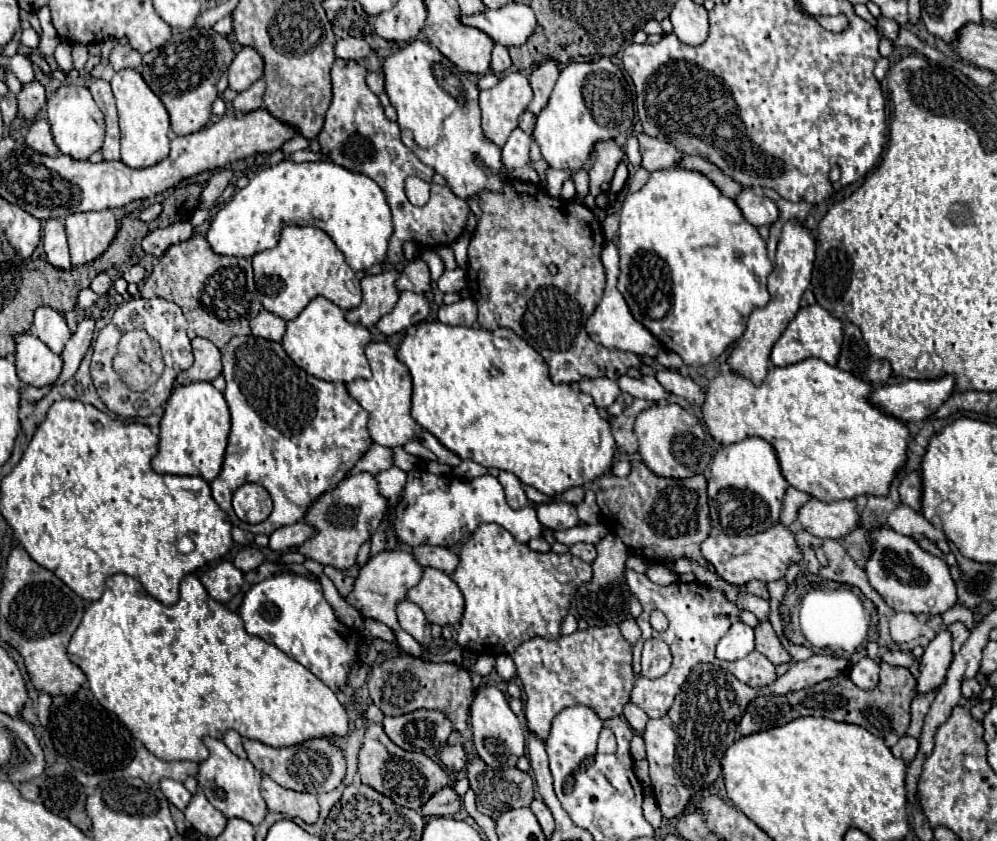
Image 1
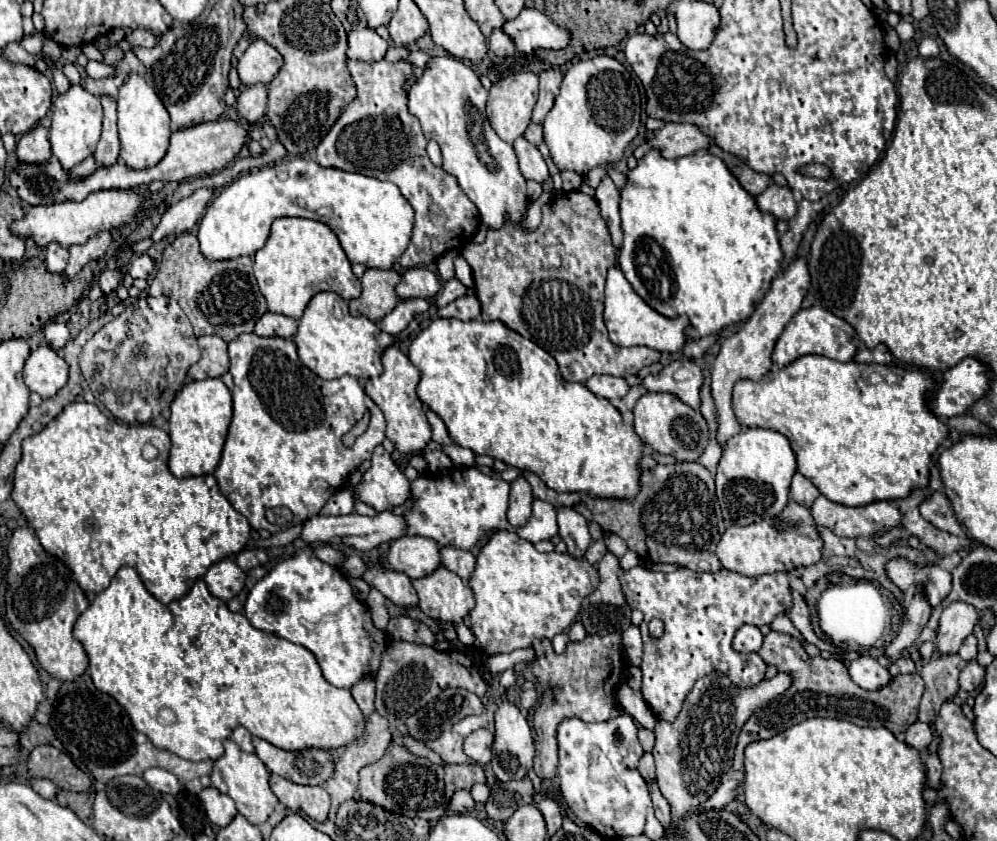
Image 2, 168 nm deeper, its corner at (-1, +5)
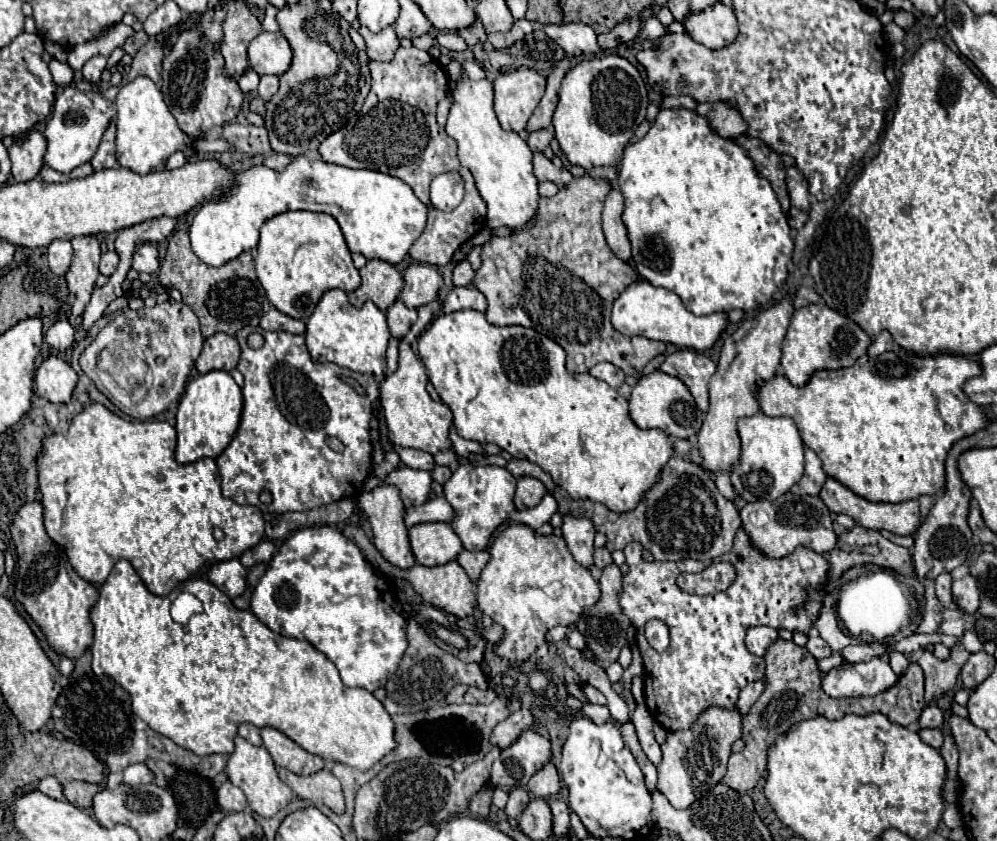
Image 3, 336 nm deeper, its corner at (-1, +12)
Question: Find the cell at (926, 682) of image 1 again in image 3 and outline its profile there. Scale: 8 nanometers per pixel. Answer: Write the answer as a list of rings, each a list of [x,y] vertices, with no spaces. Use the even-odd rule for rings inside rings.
[[[967,575],[963,579],[953,581],[953,601],[957,607],[969,615],[977,613],[979,609],[979,591],[977,591],[977,581]]]

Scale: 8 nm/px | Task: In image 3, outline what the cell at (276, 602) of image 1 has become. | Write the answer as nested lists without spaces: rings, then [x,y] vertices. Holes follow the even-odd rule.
[[[329,525],[293,533],[251,595],[251,611],[271,631],[305,639],[335,663],[347,687],[375,691],[393,675],[407,649],[407,621],[393,611],[393,581],[375,573],[357,545]]]

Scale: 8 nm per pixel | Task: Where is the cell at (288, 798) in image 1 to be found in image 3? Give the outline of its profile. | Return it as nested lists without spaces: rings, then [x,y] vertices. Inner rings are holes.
[[[277,769],[279,779],[299,797],[305,801],[311,801],[313,805],[323,803],[327,805],[333,813],[343,813],[345,803],[343,803],[343,793],[341,793],[341,783],[337,777],[333,777],[327,769],[321,769],[319,773],[313,775],[295,775],[289,769]]]

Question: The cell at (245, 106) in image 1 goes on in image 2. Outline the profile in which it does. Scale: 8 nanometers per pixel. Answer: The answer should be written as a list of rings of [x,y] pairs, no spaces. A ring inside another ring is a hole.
[[[255,84],[241,92],[237,100],[237,110],[241,118],[245,118],[249,124],[257,124],[259,118],[265,116],[267,108],[267,86],[265,84]]]

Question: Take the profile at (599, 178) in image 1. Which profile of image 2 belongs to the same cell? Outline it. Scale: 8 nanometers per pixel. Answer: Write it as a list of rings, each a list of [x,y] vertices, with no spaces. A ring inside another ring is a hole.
[[[603,178],[603,182],[599,184],[599,188],[595,190],[595,198],[599,202],[601,208],[601,216],[605,218],[609,232],[611,232],[611,240],[615,248],[621,248],[623,242],[623,230],[621,230],[621,218],[619,218],[619,190],[613,184],[611,178]]]

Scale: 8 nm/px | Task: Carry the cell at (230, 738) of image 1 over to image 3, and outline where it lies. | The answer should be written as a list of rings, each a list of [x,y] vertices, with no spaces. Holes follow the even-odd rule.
[[[243,723],[243,725],[239,725],[239,735],[241,735],[243,739],[247,739],[249,743],[253,743],[253,745],[261,745],[259,729],[257,729],[255,725],[251,725],[251,723]]]

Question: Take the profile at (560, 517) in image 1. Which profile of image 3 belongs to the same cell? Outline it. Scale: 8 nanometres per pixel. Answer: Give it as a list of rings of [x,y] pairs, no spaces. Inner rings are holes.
[[[565,513],[561,531],[573,559],[579,561],[583,567],[591,567],[593,565],[593,537],[595,537],[593,523],[587,517],[575,517]]]

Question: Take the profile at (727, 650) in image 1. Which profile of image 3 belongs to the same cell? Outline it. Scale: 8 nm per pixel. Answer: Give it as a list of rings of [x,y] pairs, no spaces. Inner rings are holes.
[[[757,625],[757,627],[749,627],[747,631],[747,649],[753,655],[765,655],[769,643],[773,643],[773,639],[777,639],[777,631],[765,625]]]

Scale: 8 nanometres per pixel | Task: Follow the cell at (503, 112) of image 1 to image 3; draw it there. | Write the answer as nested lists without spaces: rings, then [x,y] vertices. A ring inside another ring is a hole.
[[[521,67],[509,73],[501,73],[493,81],[495,91],[495,115],[505,131],[521,133],[527,127],[527,119],[545,93],[545,77],[533,69]]]

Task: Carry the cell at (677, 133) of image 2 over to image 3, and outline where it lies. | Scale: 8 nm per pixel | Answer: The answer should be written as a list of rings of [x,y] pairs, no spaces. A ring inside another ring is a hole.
[[[699,103],[697,105],[697,115],[705,117],[709,121],[709,127],[725,137],[733,139],[737,135],[745,133],[745,121],[741,119],[739,111],[735,107],[729,107],[729,103]]]

